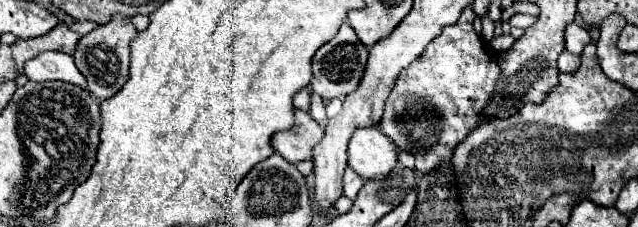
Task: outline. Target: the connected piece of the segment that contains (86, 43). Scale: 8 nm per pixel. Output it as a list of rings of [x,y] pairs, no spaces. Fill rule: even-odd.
[[[113,17],[109,23],[99,25],[95,31],[91,31],[79,41],[79,47],[75,49],[73,59],[75,59],[77,69],[85,75],[91,95],[97,101],[105,101],[113,97],[127,83],[129,51],[131,51],[131,41],[135,37],[137,37],[137,29],[127,17]]]

